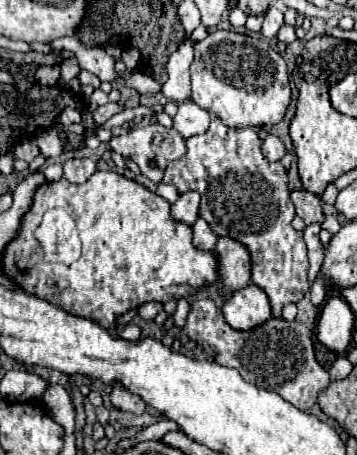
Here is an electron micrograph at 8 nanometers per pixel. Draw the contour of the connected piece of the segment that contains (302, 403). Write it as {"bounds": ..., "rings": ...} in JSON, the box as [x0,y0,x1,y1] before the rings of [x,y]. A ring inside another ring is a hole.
{"bounds":[184,300,332,410],"rings":[[[196,300],[190,308],[184,332],[198,344],[198,348],[204,350],[204,354],[210,354],[214,362],[220,366],[236,368],[246,382],[252,382],[264,390],[278,392],[284,400],[300,410],[310,410],[316,404],[318,394],[332,382],[328,370],[324,370],[316,360],[312,332],[304,322],[270,318],[264,324],[242,332],[230,328],[224,322],[222,310],[212,300]]]}

